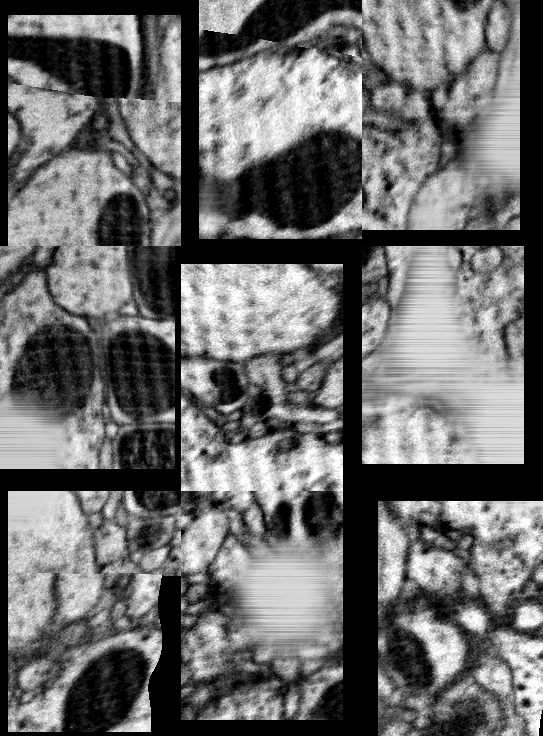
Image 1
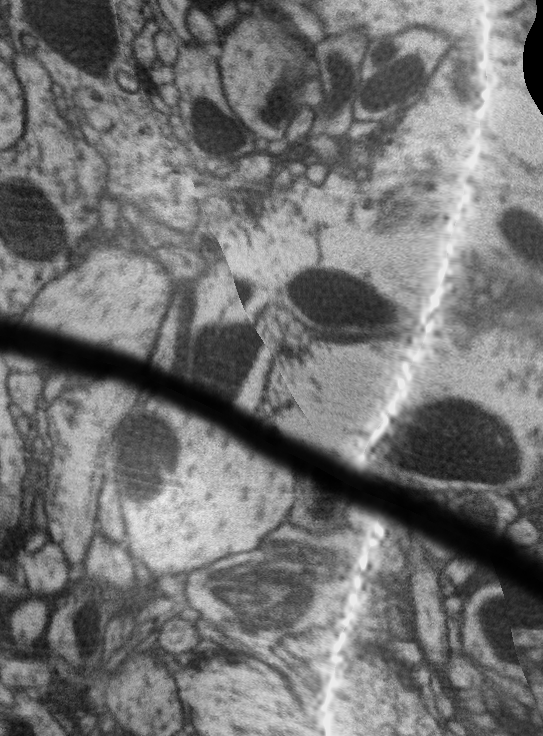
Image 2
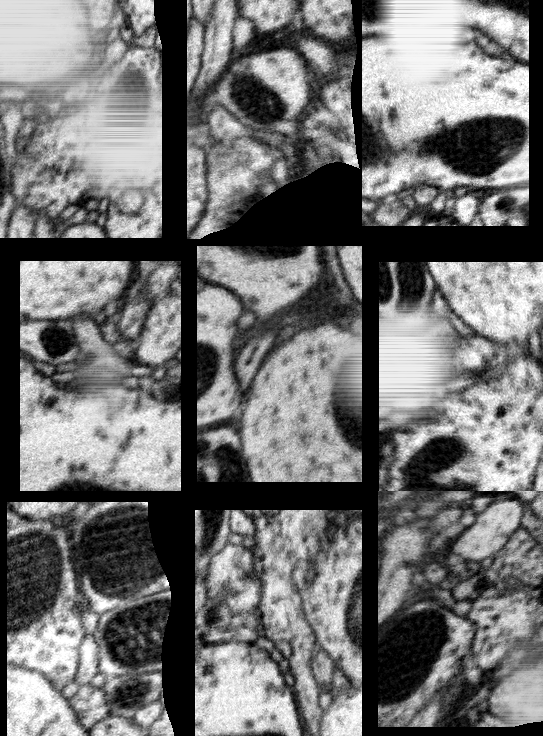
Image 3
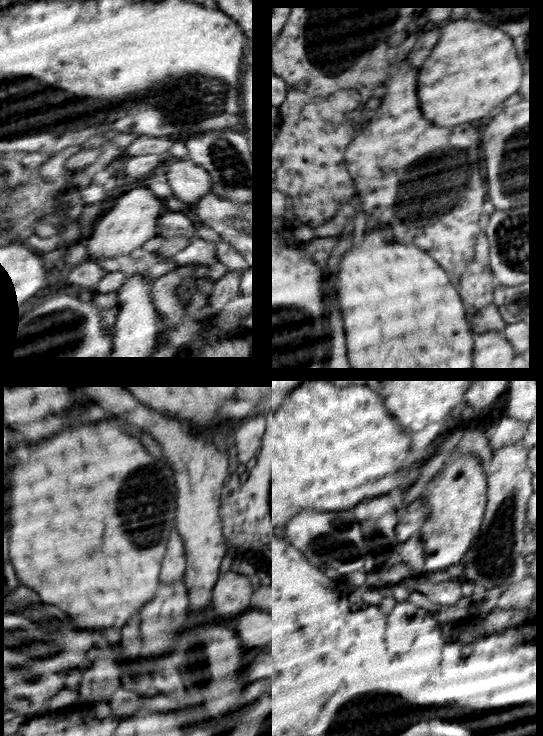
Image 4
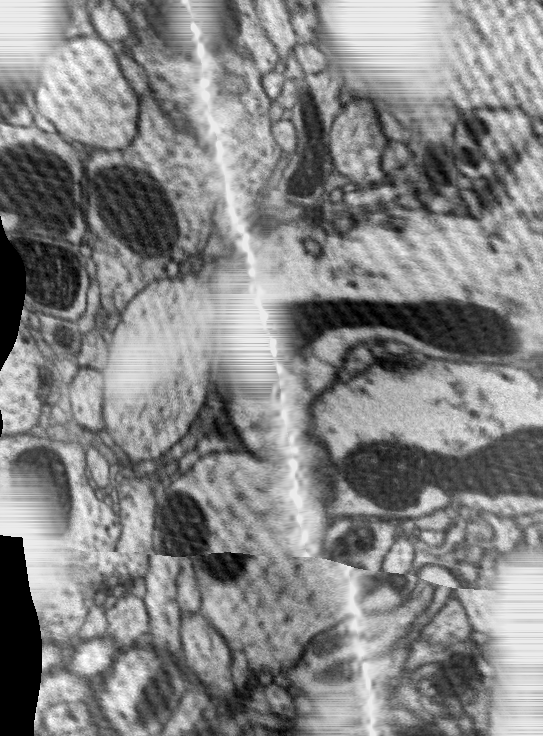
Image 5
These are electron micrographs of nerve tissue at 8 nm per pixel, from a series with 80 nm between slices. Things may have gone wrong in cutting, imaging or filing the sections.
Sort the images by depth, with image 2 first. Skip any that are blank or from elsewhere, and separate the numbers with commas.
2, 4, 5, 1, 3

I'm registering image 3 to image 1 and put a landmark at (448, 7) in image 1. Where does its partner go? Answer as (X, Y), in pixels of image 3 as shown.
(345, 439)

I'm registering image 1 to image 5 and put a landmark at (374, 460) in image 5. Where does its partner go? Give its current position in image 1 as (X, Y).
(333, 155)

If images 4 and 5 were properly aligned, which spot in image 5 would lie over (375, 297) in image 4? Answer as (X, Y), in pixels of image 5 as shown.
(190, 329)

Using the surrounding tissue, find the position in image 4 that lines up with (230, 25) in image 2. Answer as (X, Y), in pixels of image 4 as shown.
(474, 441)

